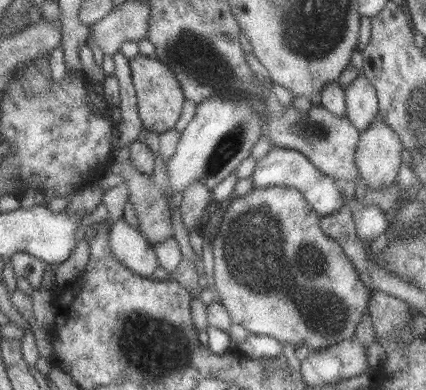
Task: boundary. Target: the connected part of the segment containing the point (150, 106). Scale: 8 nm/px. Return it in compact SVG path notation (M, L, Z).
M139 53L128 60L128 66L142 127L157 134L173 129L184 103L183 93L175 75L155 57L145 57Z

